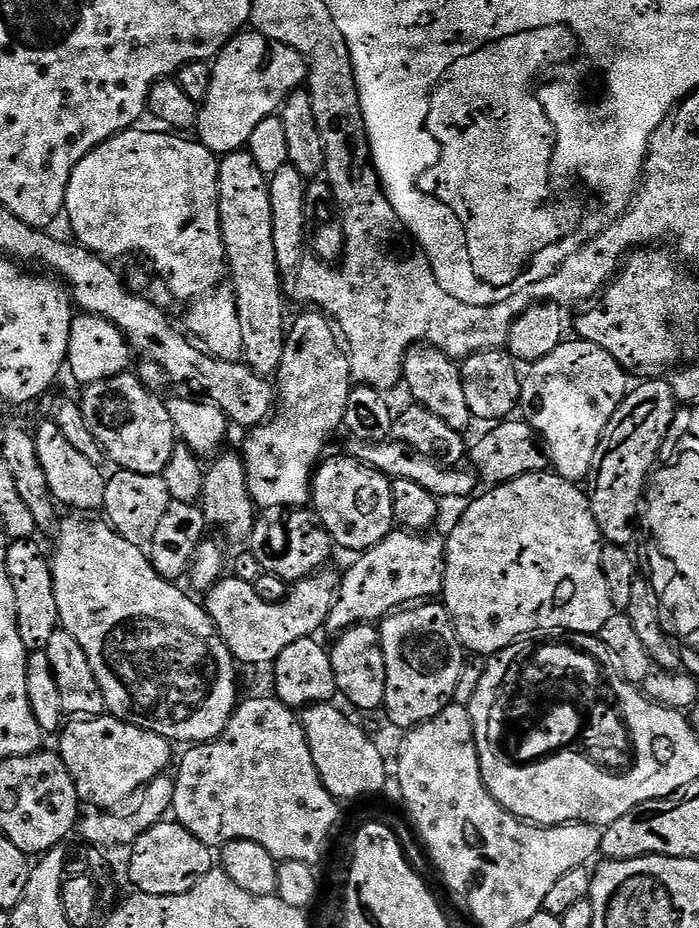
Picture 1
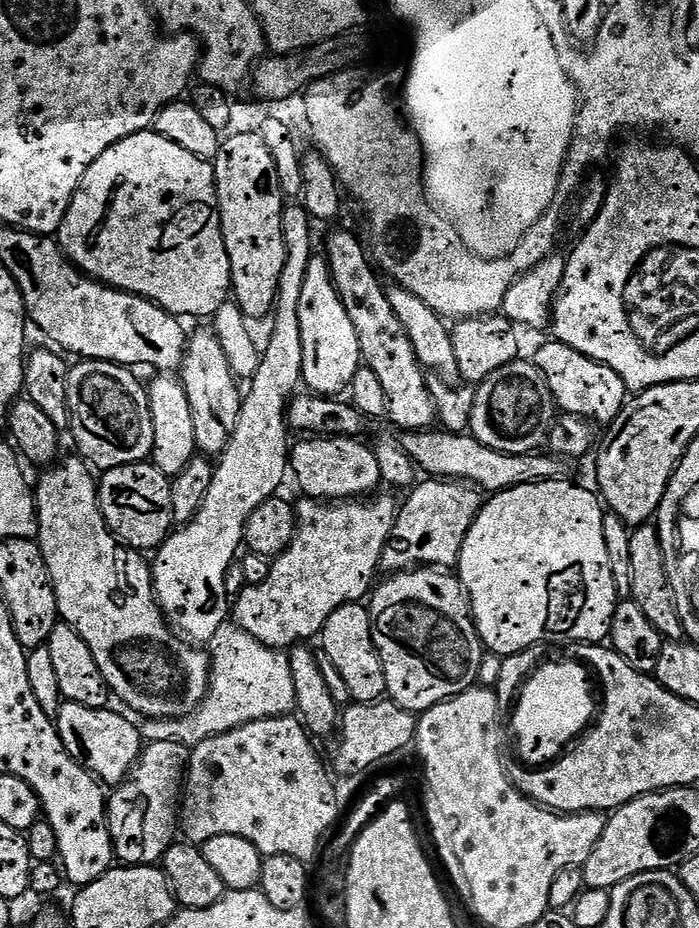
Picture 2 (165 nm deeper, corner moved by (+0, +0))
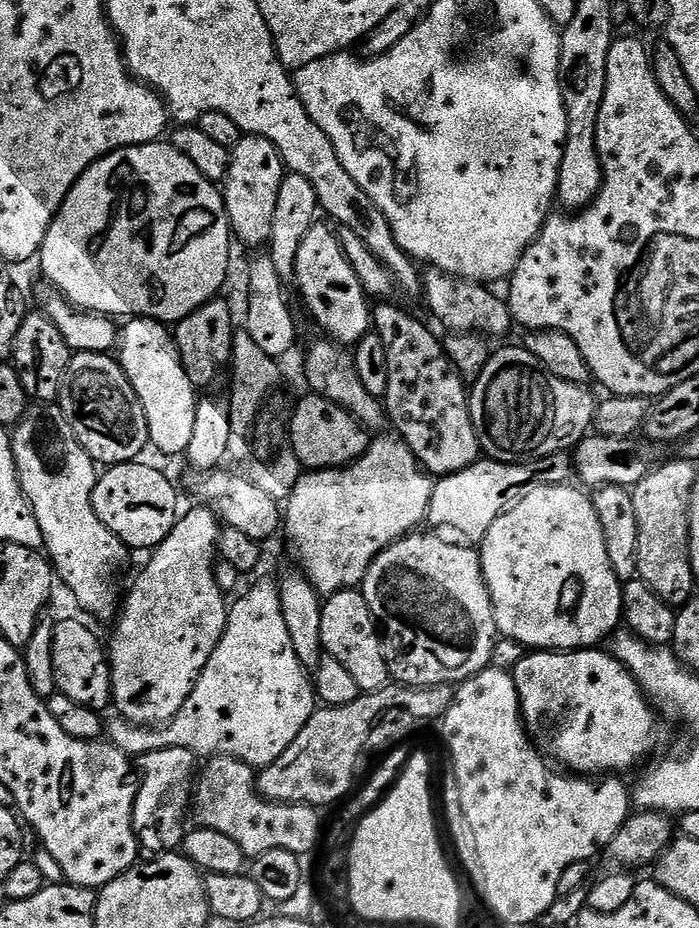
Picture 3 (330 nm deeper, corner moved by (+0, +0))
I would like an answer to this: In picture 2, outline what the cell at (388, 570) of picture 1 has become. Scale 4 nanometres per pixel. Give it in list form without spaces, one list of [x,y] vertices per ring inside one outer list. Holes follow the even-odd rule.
[[[428,478],[425,481],[425,484],[417,483],[407,493],[408,501],[399,505],[392,539],[380,559],[381,569],[385,573],[395,574],[417,566],[452,570],[459,565],[462,542],[474,518],[480,513],[481,493],[467,482],[443,478]]]

